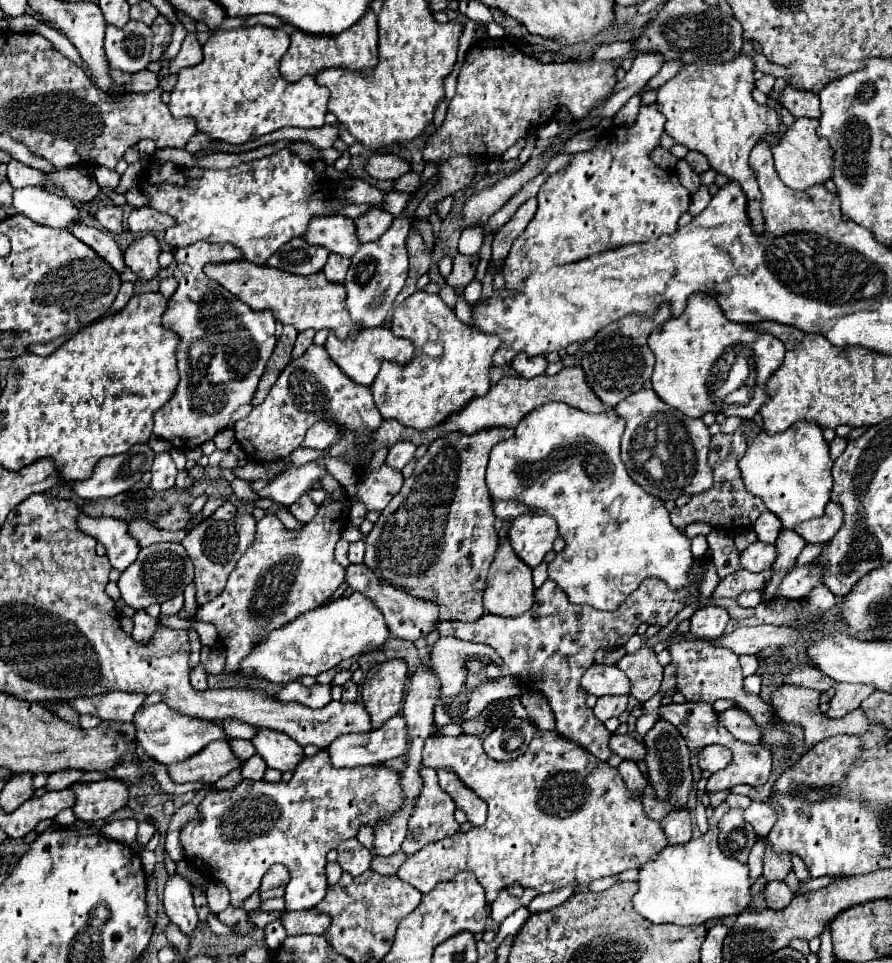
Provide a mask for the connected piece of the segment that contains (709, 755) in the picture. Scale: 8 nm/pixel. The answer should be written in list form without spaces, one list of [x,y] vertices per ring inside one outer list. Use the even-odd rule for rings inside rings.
[[[718,744],[702,748],[700,756],[698,756],[700,768],[708,770],[708,772],[718,772],[718,770],[726,768],[730,762],[732,762],[730,750],[726,746],[718,746]]]

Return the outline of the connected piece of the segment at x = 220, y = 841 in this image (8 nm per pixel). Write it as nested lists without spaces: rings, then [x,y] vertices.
[[[320,750],[312,758],[304,758],[298,764],[290,782],[266,782],[266,780],[242,780],[234,790],[212,790],[204,796],[198,810],[202,820],[188,822],[180,832],[180,844],[186,858],[200,868],[208,880],[222,882],[230,890],[230,904],[242,908],[244,902],[258,892],[262,876],[272,864],[284,864],[290,873],[286,886],[286,912],[314,908],[326,894],[326,854],[340,842],[354,838],[360,826],[376,826],[386,816],[396,814],[404,804],[404,792],[400,786],[400,774],[388,766],[356,766],[354,770],[330,766],[326,750]]]

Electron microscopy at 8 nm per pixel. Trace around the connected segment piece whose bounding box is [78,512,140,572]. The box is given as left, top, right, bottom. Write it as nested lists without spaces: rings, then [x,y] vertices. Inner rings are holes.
[[[80,512],[78,530],[84,530],[86,534],[94,536],[98,542],[102,542],[106,546],[110,564],[120,572],[126,570],[140,552],[138,542],[128,534],[128,525],[122,520],[108,518],[108,516],[90,518],[84,512]]]

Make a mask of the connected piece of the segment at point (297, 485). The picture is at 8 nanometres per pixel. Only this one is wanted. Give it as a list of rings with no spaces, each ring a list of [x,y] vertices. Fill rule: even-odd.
[[[310,462],[306,466],[300,466],[298,470],[292,468],[288,474],[282,474],[282,478],[274,478],[274,482],[268,482],[256,494],[260,498],[272,498],[278,504],[290,506],[300,496],[308,494],[312,484],[318,482],[318,478],[324,474],[326,474],[326,468],[322,468],[316,462]]]

